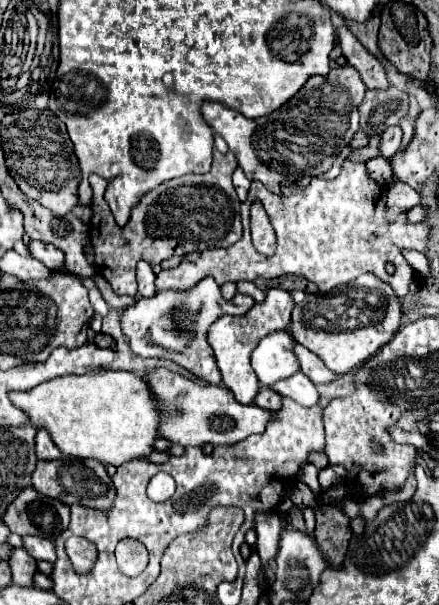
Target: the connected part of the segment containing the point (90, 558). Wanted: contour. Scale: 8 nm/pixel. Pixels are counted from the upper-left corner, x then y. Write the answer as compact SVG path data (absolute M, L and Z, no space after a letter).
M71 537L66 541L65 549L77 573L87 573L93 569L97 561L97 547L91 541L83 537Z

